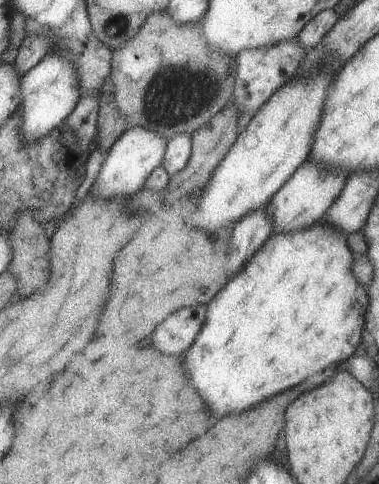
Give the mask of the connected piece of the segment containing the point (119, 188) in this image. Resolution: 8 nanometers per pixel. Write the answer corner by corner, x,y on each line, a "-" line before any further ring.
131,125
111,147
110,155
88,194
110,199
112,196
132,196
144,188
150,174
163,165
163,157
170,138
144,126

